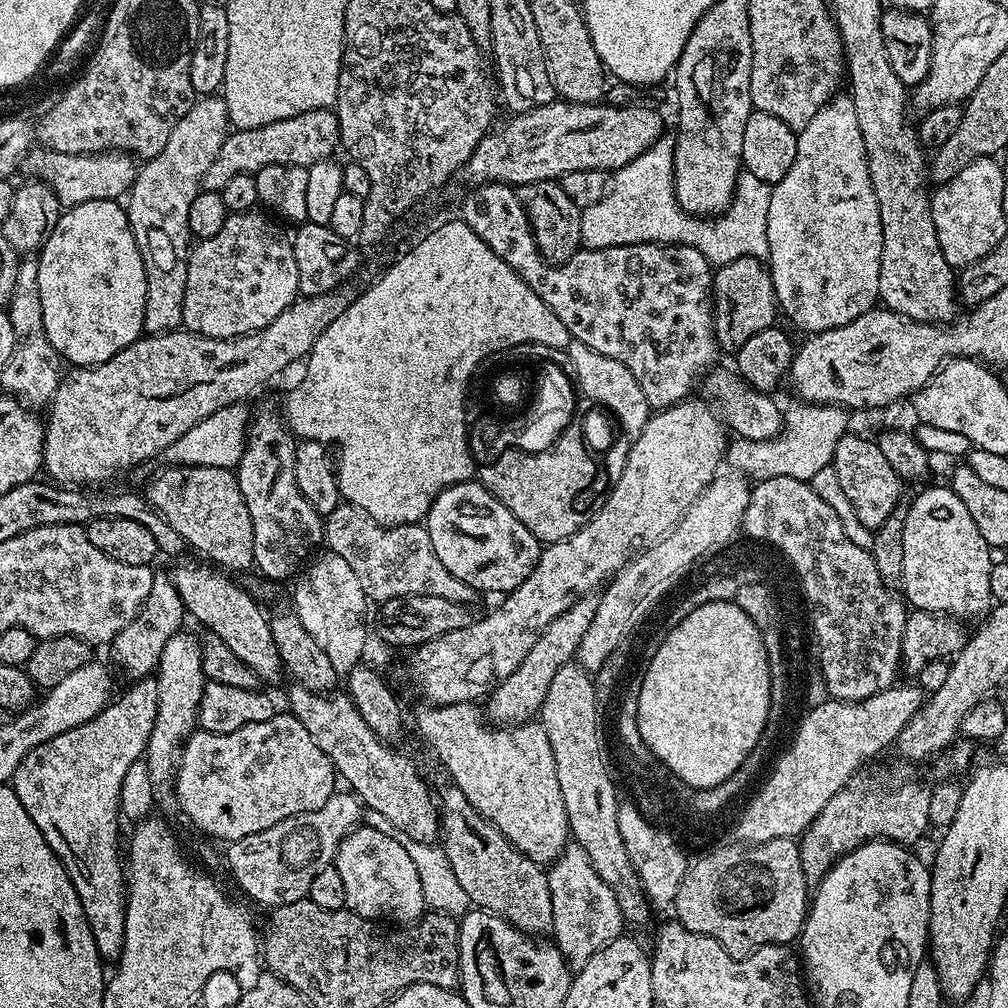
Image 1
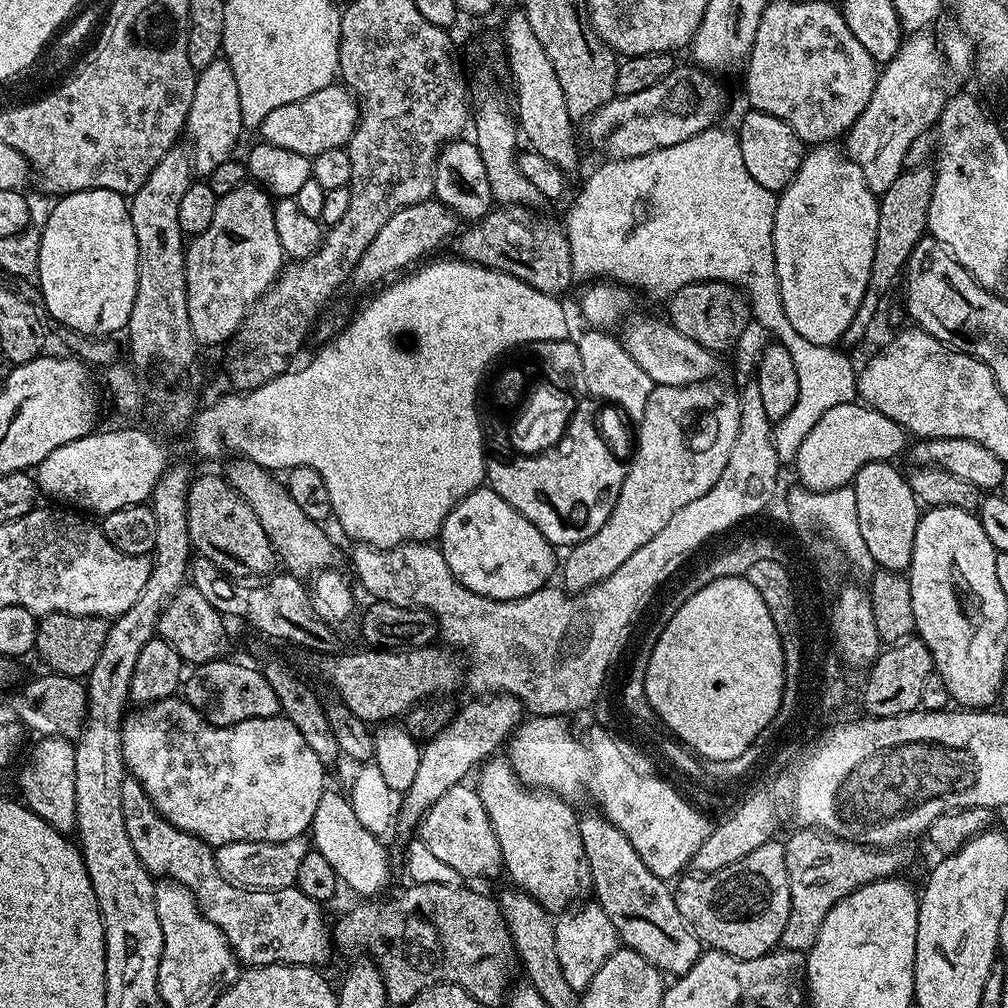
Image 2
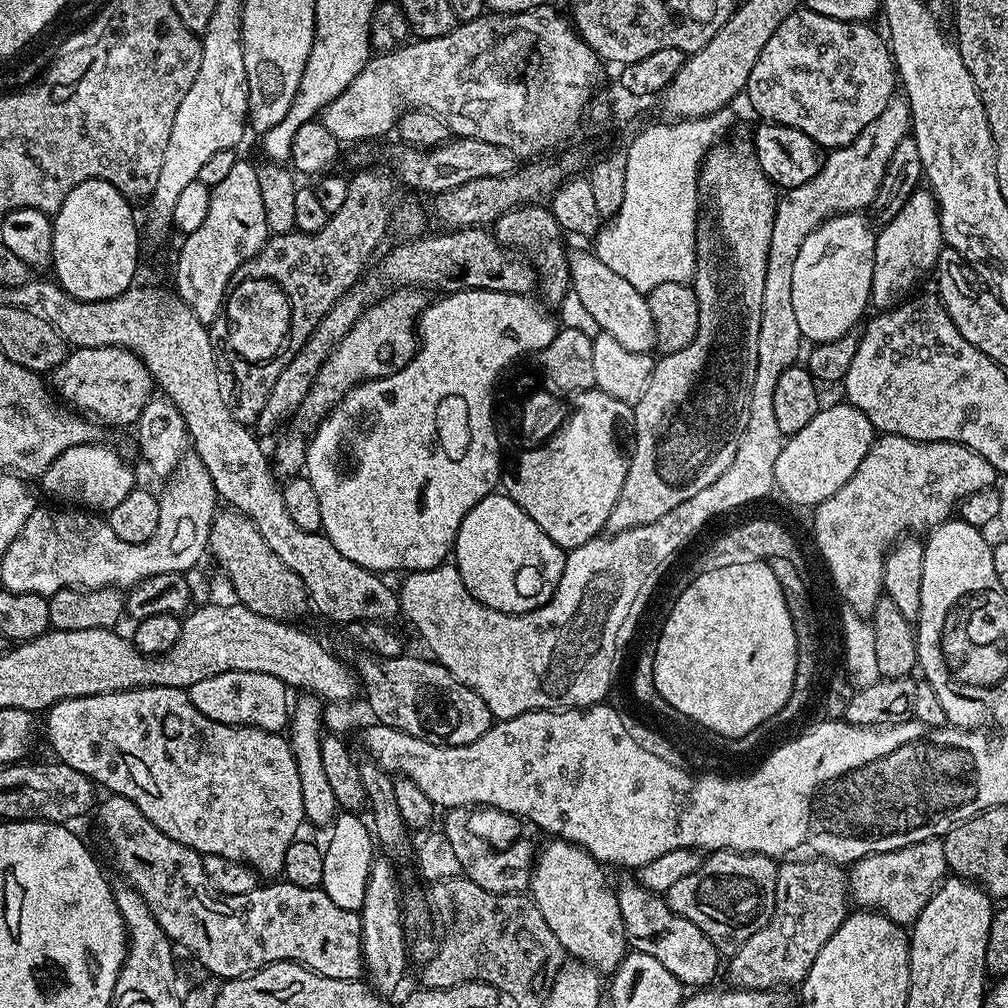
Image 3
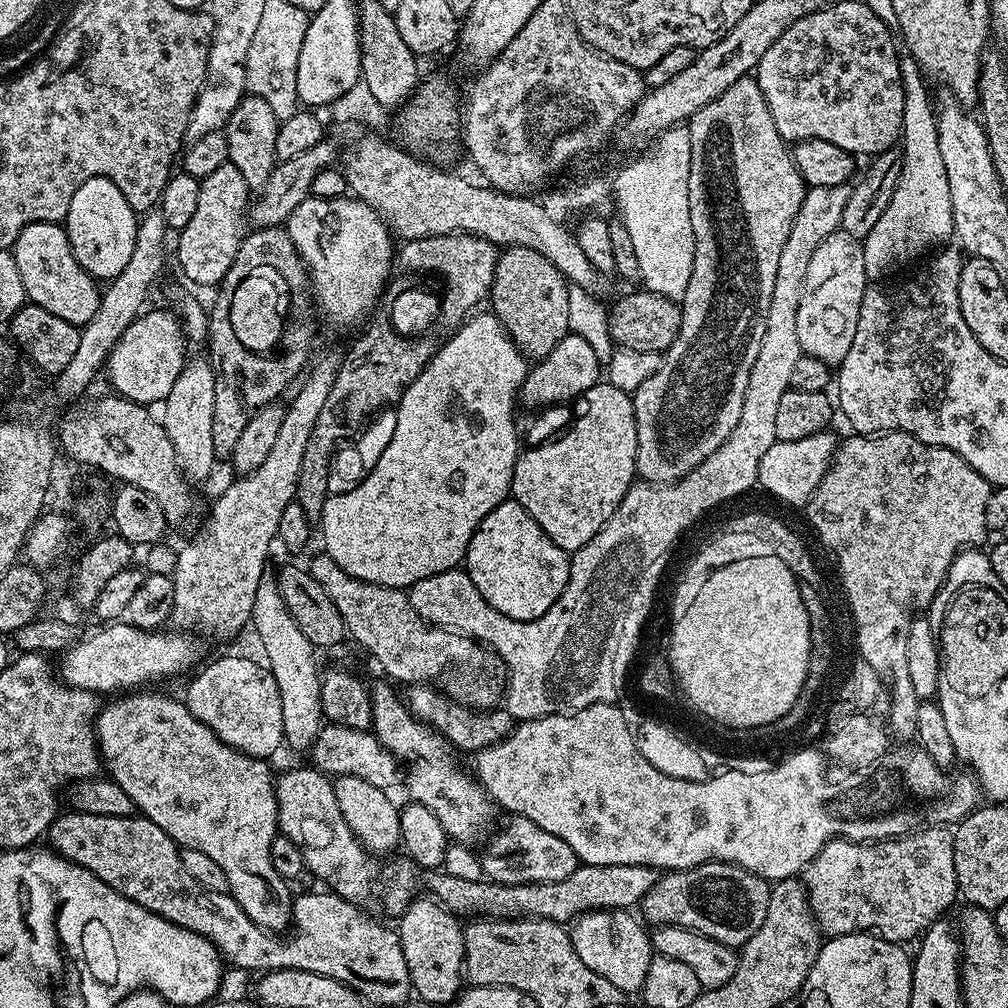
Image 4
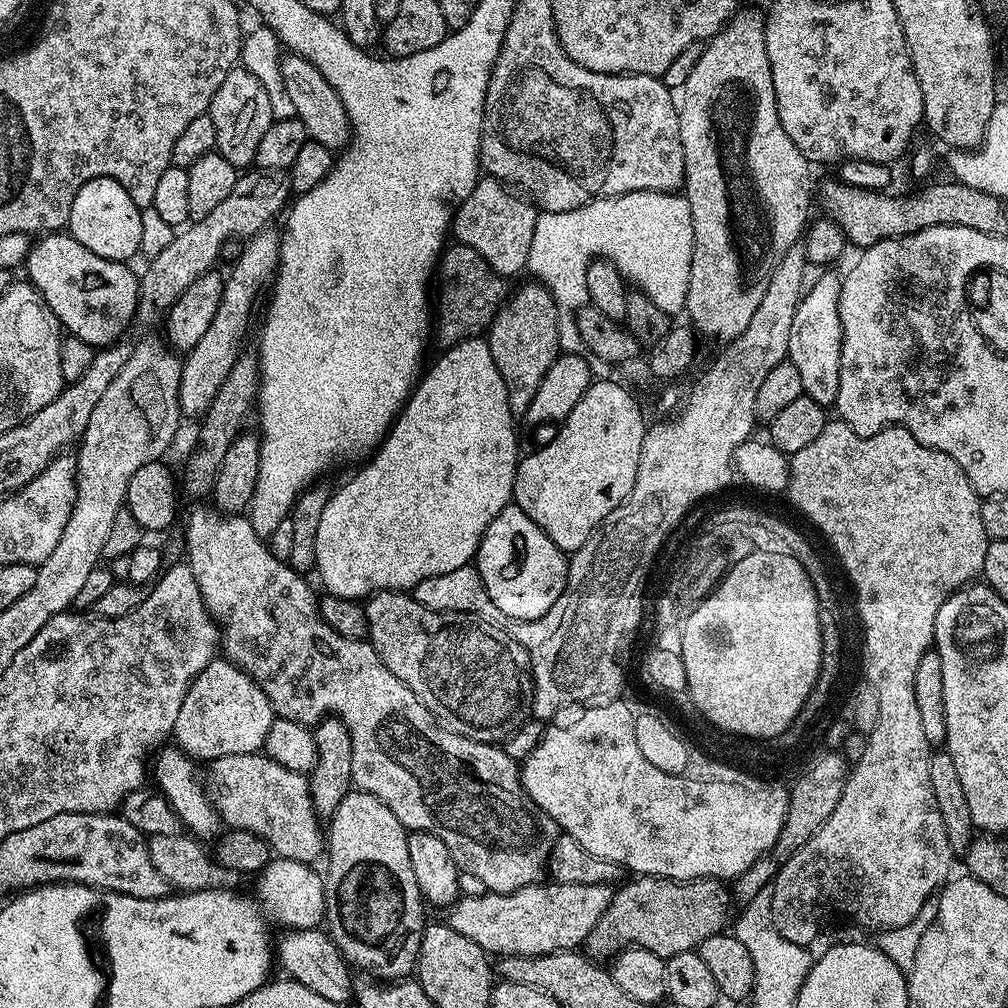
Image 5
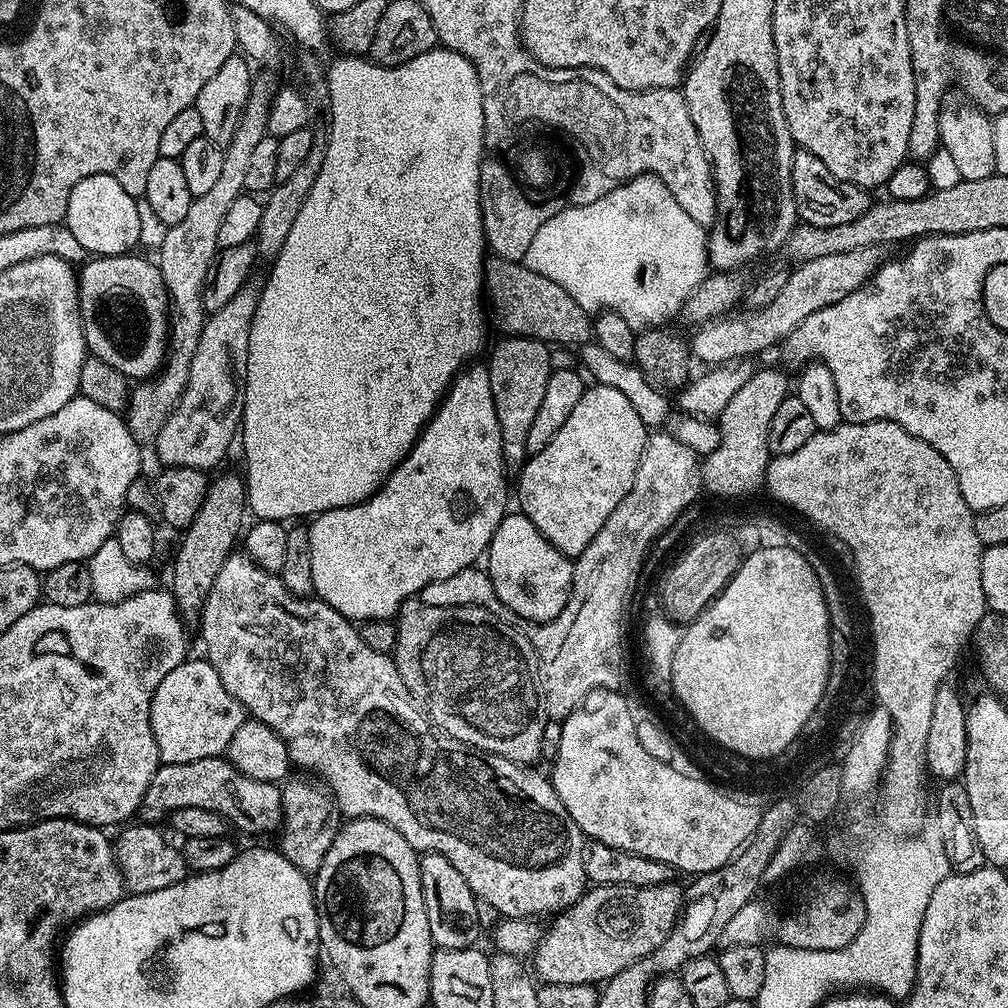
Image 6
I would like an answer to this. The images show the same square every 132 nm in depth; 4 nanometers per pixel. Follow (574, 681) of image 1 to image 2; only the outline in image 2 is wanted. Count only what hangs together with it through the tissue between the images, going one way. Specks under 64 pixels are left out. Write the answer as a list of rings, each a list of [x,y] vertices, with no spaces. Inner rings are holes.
[[[591,811],[580,816],[580,833],[582,846],[586,850],[586,862],[592,875],[591,891],[594,893],[595,903],[600,904],[602,910],[606,910],[606,918],[614,922],[614,930],[620,936],[623,947],[642,954],[642,958],[646,958],[646,962],[650,962],[661,974],[667,974],[672,978],[686,974],[686,970],[690,970],[690,966],[698,962],[702,941],[682,918],[682,914],[678,914],[676,898],[669,881],[650,871],[646,862],[638,858],[638,850],[630,846],[630,838],[626,838],[626,834],[618,830],[618,826],[614,826],[605,816],[601,816],[599,811]]]

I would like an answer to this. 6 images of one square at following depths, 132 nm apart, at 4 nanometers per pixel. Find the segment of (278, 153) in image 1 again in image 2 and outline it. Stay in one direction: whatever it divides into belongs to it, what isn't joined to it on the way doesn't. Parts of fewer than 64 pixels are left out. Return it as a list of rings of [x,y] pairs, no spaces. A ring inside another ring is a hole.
[[[333,82],[322,90],[314,90],[314,94],[306,98],[298,98],[298,102],[289,102],[287,106],[278,106],[278,110],[270,110],[260,123],[258,135],[265,144],[311,158],[322,154],[322,150],[345,147],[359,120],[360,106],[356,97],[343,83]]]

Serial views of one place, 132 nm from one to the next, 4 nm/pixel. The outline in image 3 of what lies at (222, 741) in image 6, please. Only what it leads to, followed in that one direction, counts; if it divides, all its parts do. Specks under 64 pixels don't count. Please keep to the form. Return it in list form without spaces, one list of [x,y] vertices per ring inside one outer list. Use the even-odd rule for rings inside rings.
[[[227,672],[214,674],[214,678],[202,678],[187,689],[190,702],[206,718],[223,724],[251,726],[267,732],[283,733],[290,719],[290,689],[278,678],[257,672]]]

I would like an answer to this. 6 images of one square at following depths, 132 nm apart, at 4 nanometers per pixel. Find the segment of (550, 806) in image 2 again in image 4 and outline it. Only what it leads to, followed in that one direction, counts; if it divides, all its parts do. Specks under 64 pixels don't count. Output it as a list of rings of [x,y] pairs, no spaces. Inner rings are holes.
[[[622,908],[585,912],[576,917],[570,928],[572,945],[578,958],[582,958],[582,962],[586,962],[586,966],[590,966],[594,974],[602,974],[602,978],[618,986],[618,990],[625,994],[639,993],[643,989],[646,970],[650,970],[654,955],[649,929],[632,915],[631,911]]]

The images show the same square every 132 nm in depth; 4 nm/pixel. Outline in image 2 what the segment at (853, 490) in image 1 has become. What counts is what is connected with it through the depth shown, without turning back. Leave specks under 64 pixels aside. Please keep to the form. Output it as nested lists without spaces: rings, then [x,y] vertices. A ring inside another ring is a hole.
[[[887,460],[871,461],[858,470],[851,482],[857,502],[858,525],[863,541],[874,558],[877,569],[903,573],[912,564],[914,534],[922,515],[922,506],[910,490],[908,477]]]

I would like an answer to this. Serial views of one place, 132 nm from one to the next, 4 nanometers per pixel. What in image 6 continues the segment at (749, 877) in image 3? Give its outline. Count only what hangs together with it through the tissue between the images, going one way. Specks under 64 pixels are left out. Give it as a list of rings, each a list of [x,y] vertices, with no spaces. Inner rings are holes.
[[[676,882],[654,886],[589,887],[577,904],[564,909],[540,937],[536,946],[535,975],[545,984],[603,985],[614,974],[646,958],[674,930],[686,892]]]

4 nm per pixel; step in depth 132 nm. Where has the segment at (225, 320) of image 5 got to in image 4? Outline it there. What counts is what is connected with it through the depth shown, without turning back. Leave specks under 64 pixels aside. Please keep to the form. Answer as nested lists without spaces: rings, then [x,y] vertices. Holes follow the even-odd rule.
[[[207,359],[192,360],[185,363],[182,374],[178,374],[178,382],[174,382],[170,394],[162,402],[163,414],[160,414],[160,421],[166,430],[167,437],[170,438],[174,446],[179,468],[189,483],[198,484],[204,481],[212,472],[214,462],[217,461],[217,454],[213,444],[213,422],[214,422],[214,397],[216,395],[216,370]]]

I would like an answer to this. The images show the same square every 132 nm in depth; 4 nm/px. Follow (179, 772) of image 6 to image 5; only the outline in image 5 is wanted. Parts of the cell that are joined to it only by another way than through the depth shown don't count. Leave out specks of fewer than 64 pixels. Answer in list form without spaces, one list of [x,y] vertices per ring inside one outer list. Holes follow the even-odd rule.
[[[263,751],[250,754],[226,754],[226,758],[211,761],[207,768],[208,776],[206,772],[203,777],[204,791],[208,794],[212,809],[219,814],[221,821],[229,829],[241,828],[250,834],[258,834],[258,838],[266,841],[269,849],[282,860],[315,865],[316,859],[319,856],[321,859],[325,855],[326,836],[312,805],[308,776],[305,773],[286,770],[286,766],[278,766],[278,762],[265,756]]]

